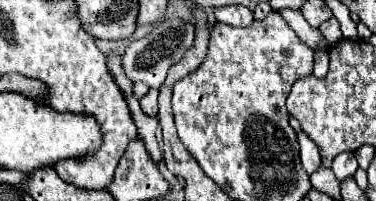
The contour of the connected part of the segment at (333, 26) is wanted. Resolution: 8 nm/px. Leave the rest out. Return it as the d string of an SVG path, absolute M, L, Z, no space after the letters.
M331 18L329 22L325 22L323 26L321 26L321 32L323 32L323 36L329 40L329 44L335 44L335 42L339 42L343 36L341 36L341 30L339 30L339 22L335 20L335 18Z

